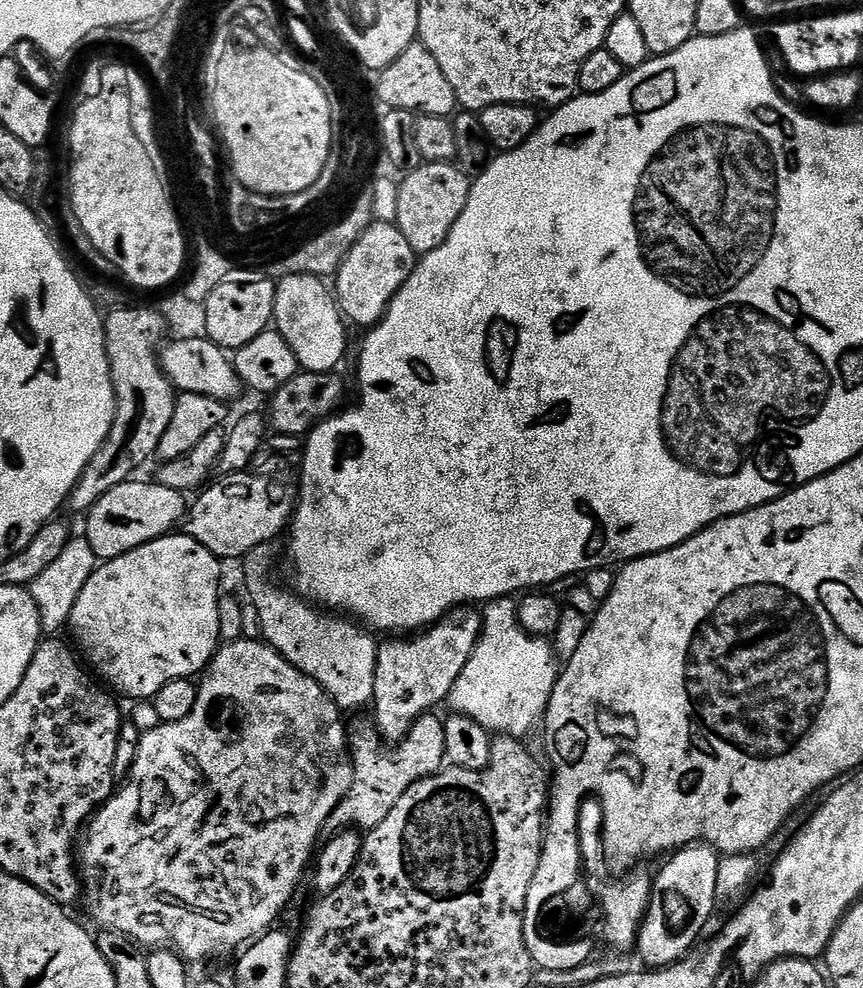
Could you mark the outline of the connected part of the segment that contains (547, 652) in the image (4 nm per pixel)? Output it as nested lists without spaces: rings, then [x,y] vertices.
[[[510,596],[487,601],[482,612],[480,637],[470,654],[470,662],[462,666],[462,674],[458,674],[446,704],[447,707],[452,707],[451,711],[455,715],[474,718],[474,722],[488,729],[489,733],[528,738],[535,728],[537,731],[544,712],[548,709],[550,694],[556,685],[558,659],[553,652],[553,645],[545,637],[529,636],[527,630],[516,623],[516,606],[517,601]]]

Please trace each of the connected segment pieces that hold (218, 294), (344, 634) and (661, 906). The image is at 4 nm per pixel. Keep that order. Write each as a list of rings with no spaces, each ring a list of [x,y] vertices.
[[[253,278],[250,282],[225,282],[219,284],[203,305],[206,310],[207,339],[213,340],[222,349],[235,350],[254,342],[258,334],[269,331],[273,323],[277,281],[272,278]]]
[[[267,547],[256,548],[243,561],[248,592],[252,595],[256,620],[260,623],[259,635],[264,643],[282,654],[290,666],[314,678],[314,682],[326,690],[328,697],[341,710],[369,707],[374,694],[377,637],[359,623],[348,618],[337,618],[309,601],[297,598],[291,591],[279,592],[268,577],[272,572],[272,556],[268,551]]]
[[[688,844],[684,848],[677,848],[663,861],[660,873],[655,873],[652,882],[652,897],[648,903],[648,909],[644,914],[644,920],[636,935],[635,955],[640,955],[641,965],[649,969],[670,968],[680,963],[693,951],[696,939],[704,932],[704,927],[712,920],[712,915],[718,909],[716,891],[718,890],[718,866],[722,856],[716,849],[708,844]]]

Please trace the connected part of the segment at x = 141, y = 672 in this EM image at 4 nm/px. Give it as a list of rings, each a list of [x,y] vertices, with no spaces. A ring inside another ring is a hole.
[[[186,534],[176,535],[160,536],[156,540],[146,542],[118,558],[103,561],[94,570],[94,574],[90,574],[86,586],[82,586],[82,594],[78,594],[78,602],[74,602],[74,610],[68,619],[68,628],[71,629],[71,632],[73,631],[72,636],[76,639],[77,645],[75,644],[75,647],[82,653],[83,659],[90,665],[91,671],[113,693],[119,694],[121,692],[122,695],[129,696],[129,701],[132,702],[151,701],[153,696],[162,690],[162,686],[166,686],[168,682],[174,682],[175,679],[187,680],[199,677],[207,669],[208,665],[212,663],[212,658],[216,655],[216,650],[222,643],[220,623],[218,622],[218,602],[222,595],[222,589],[220,589],[220,567],[222,567],[222,561],[220,557],[213,554],[210,550],[206,550],[206,546],[202,546],[194,538],[190,538]]]

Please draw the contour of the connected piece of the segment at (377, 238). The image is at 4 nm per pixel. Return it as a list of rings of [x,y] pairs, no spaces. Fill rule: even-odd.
[[[377,219],[350,246],[350,254],[342,262],[342,266],[334,277],[334,295],[336,305],[349,325],[357,324],[361,330],[374,327],[386,314],[386,310],[392,305],[392,300],[402,290],[406,278],[410,278],[412,271],[416,269],[418,254],[406,242],[402,230],[395,223]]]

